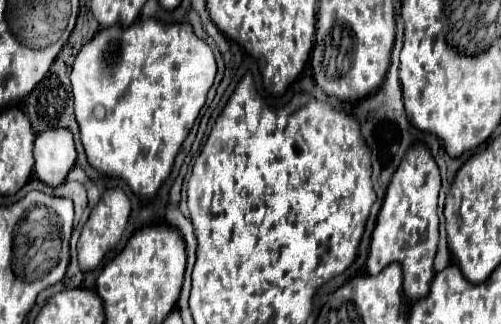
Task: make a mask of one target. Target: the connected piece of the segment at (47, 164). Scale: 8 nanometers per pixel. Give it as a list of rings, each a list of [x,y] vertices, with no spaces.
[[[50,129],[36,135],[34,175],[38,181],[58,187],[76,163],[74,139],[68,129]]]

